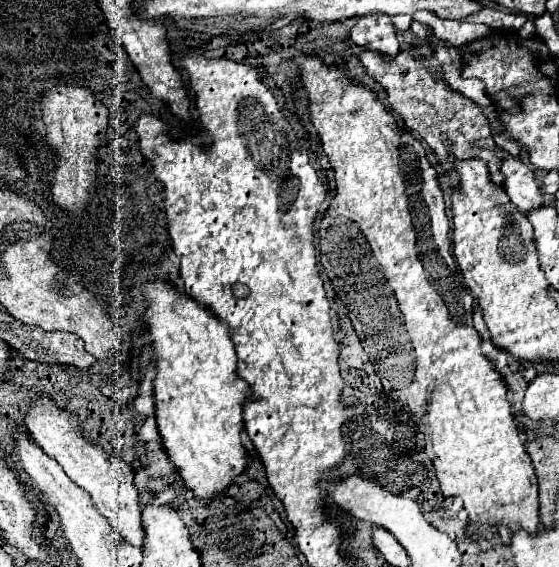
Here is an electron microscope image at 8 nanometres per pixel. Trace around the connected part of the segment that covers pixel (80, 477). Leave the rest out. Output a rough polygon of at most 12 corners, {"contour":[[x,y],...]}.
{"contour":[[35,399],[33,441],[143,547],[133,467],[85,441],[77,417]]}

